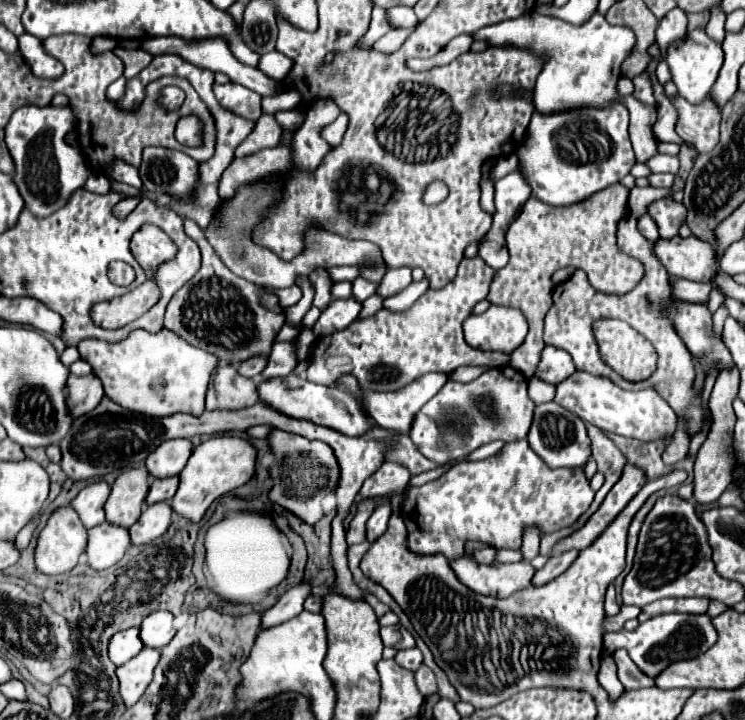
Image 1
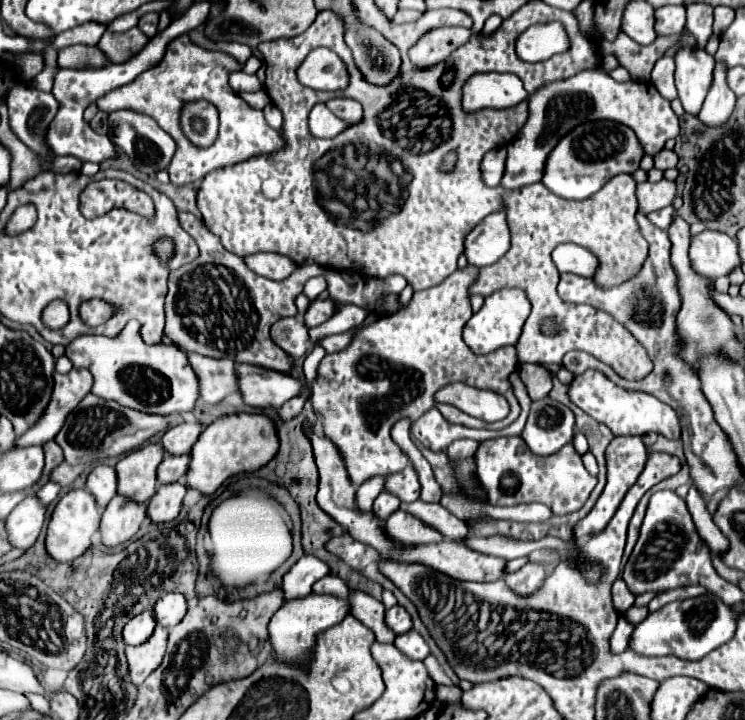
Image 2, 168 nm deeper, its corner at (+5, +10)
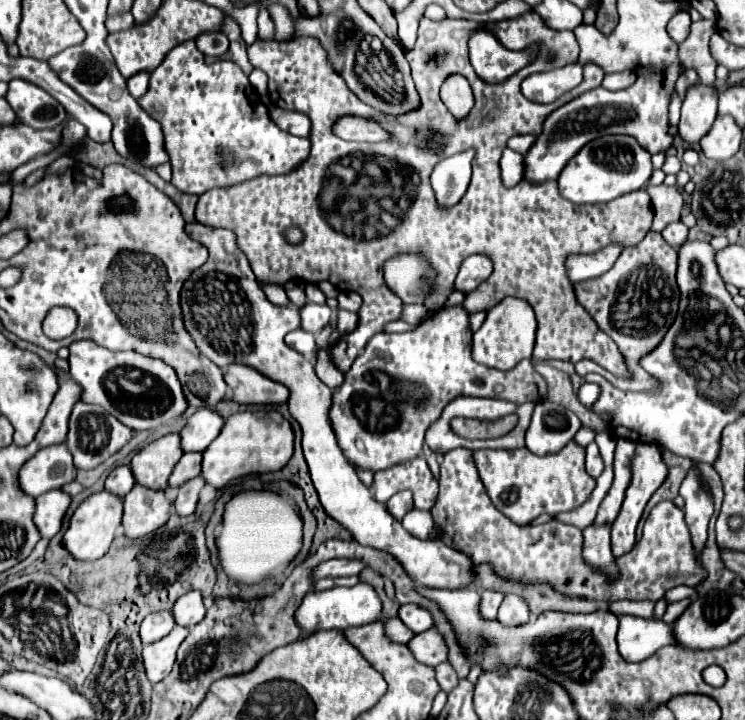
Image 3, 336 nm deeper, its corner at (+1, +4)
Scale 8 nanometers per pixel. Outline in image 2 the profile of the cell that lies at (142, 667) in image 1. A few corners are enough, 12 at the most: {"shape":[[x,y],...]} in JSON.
{"shape":[[156,626],[150,640],[126,646],[128,676],[140,686],[158,668],[168,630]]}

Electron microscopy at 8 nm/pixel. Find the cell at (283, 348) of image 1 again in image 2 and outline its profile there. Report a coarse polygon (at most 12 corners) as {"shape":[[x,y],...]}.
{"shape":[[288,316],[274,322],[274,344],[298,360],[308,350],[304,320]]}

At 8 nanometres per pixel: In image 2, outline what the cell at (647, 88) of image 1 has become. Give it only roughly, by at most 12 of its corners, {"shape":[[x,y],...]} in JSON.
{"shape":[[626,34],[602,42],[632,80],[650,82],[654,62],[680,38],[658,36],[642,46]]}

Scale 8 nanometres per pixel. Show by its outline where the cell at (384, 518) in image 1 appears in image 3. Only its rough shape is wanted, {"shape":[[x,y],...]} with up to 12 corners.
{"shape":[[402,490],[394,494],[386,508],[402,520],[404,514],[414,506],[412,492]]}

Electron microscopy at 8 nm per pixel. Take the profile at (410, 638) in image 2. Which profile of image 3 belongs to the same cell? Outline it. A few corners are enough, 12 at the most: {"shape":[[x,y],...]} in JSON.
{"shape":[[436,628],[416,634],[408,648],[426,666],[448,660]]}

